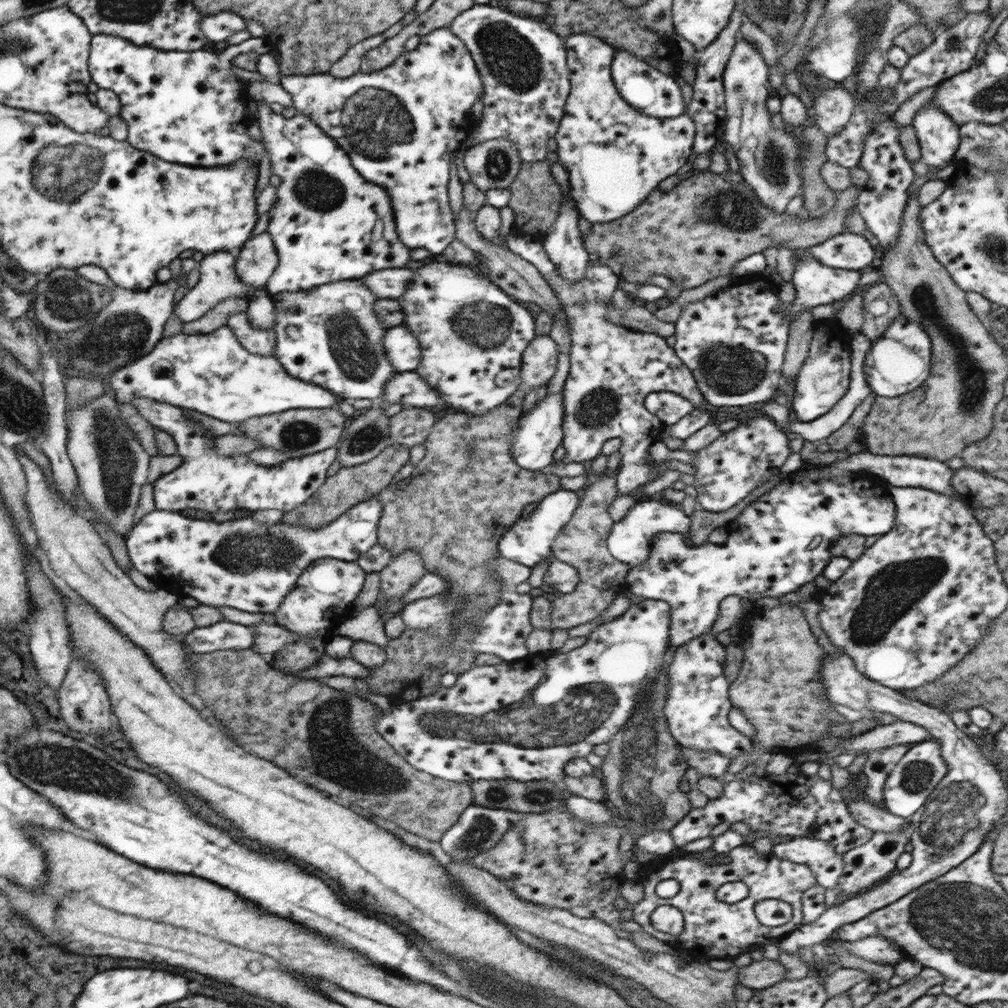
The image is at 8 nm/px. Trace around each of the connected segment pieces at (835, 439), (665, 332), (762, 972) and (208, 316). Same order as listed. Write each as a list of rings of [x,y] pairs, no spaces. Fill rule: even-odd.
[[[872,392],[864,402],[861,402],[856,407],[856,410],[850,415],[846,424],[844,424],[840,430],[836,430],[836,432],[828,436],[825,441],[830,446],[830,450],[845,451],[850,444],[856,441],[860,430],[863,428],[864,421],[872,408],[875,395],[876,394]]]
[[[610,301],[608,302],[607,320],[618,326],[634,328],[635,331],[654,333],[665,339],[675,333],[674,323],[656,319],[652,312],[648,312],[642,306],[634,305],[628,310],[620,310]]]
[[[762,959],[741,968],[737,984],[753,990],[760,990],[779,982],[784,975],[785,966],[777,960]]]
[[[226,298],[210,309],[202,318],[182,324],[182,332],[190,335],[207,334],[224,326],[229,315],[246,312],[248,306],[249,303],[245,298],[239,300]]]

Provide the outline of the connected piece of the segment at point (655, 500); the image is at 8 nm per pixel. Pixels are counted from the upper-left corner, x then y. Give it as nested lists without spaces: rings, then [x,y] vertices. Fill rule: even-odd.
[[[659,496],[652,497],[646,501],[637,501],[622,520],[612,525],[607,536],[607,547],[616,560],[636,566],[647,559],[654,535],[661,532],[679,533],[685,537],[685,542],[688,542],[686,536],[689,534],[690,527],[690,517],[684,513],[680,506],[664,501]]]

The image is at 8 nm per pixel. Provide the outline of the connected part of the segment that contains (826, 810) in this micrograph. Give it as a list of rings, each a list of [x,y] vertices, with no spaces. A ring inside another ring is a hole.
[[[765,772],[757,779],[737,778],[724,783],[720,798],[709,800],[702,808],[693,808],[669,833],[678,849],[693,840],[710,837],[710,831],[720,822],[744,822],[753,831],[769,832],[777,841],[796,836],[816,838],[829,842],[838,854],[844,854],[866,844],[874,833],[851,817],[847,805],[839,790],[834,789],[830,781],[820,780],[818,776],[808,777],[801,772],[773,776]],[[770,792],[774,795],[771,796]]]

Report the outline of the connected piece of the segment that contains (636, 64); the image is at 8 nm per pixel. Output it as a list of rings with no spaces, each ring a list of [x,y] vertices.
[[[618,50],[611,64],[611,77],[620,96],[638,112],[659,119],[676,118],[685,114],[682,91],[676,78],[664,72],[661,67],[654,68],[631,52]]]

